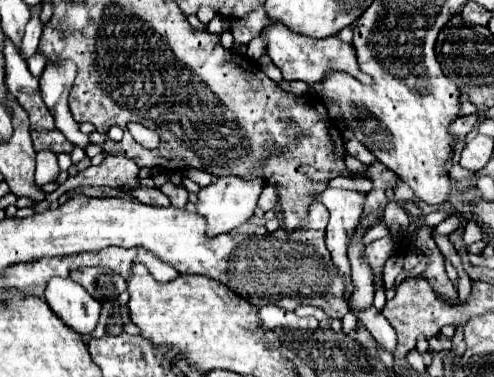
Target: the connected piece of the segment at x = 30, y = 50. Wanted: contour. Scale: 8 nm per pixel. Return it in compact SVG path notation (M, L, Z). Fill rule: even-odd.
M32 14L30 22L26 24L26 32L22 38L22 56L24 60L28 60L36 50L38 50L38 42L40 42L40 34L42 34L42 24L40 18L36 14Z

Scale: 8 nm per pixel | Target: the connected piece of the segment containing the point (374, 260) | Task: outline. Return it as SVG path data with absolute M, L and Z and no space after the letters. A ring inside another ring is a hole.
M384 236L384 238L374 240L372 244L366 246L364 256L368 258L368 262L374 270L374 276L382 276L382 266L394 250L396 250L396 240L392 236Z

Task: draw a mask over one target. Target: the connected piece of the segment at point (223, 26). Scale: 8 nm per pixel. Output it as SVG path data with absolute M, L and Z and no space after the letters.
M216 16L216 18L212 18L210 22L208 22L208 32L212 32L212 34L216 34L216 36L220 36L222 32L226 32L230 28L230 20L224 20L222 16Z

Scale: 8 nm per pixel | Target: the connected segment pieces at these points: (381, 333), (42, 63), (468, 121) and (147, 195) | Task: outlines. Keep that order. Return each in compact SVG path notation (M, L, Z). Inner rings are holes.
M368 308L366 312L362 312L358 316L358 320L370 330L370 334L376 338L376 342L384 350L388 350L390 354L394 354L394 350L396 350L396 332L394 332L394 328L390 326L390 322L380 312L376 312L374 308Z
M36 52L36 56L32 56L32 58L28 60L28 68L30 68L30 72L32 72L36 78L40 78L40 76L42 76L40 72L46 68L46 58L40 56L40 52Z
M472 114L472 116L458 116L452 124L450 124L450 132L452 136L458 140L458 138L466 138L466 134L472 130L472 126L478 122L478 114Z
M140 186L136 190L130 192L136 200L140 200L142 204L152 204L152 206L170 206L170 198L160 192L160 188L148 188L148 186Z

